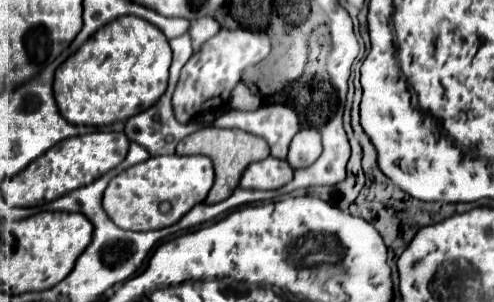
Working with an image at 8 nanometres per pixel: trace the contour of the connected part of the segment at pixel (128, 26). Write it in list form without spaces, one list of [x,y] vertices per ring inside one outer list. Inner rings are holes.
[[[120,17],[98,29],[58,69],[54,97],[60,115],[74,125],[110,125],[152,107],[168,87],[172,51],[164,33],[140,17]]]

